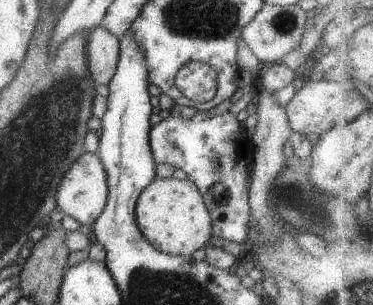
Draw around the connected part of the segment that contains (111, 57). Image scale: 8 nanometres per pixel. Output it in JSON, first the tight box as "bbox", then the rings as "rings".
{"bbox":[85,26,118,86],"rings":[[[97,26],[90,30],[85,42],[88,71],[96,86],[106,85],[116,71],[118,38]]]}

